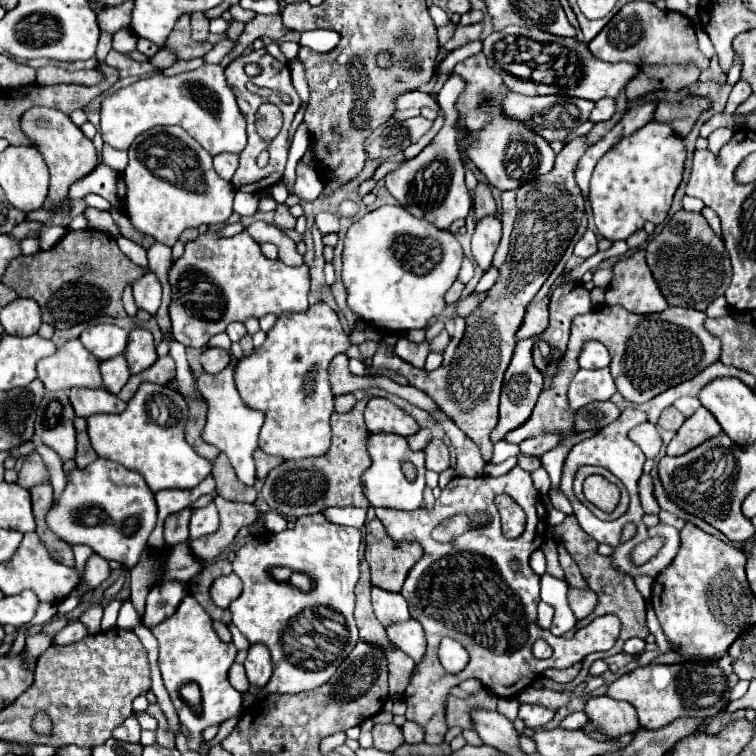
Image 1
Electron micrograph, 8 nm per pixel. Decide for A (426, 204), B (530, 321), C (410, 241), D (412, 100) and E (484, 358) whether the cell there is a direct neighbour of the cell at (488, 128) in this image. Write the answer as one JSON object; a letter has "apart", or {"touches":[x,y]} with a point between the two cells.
{"A":{"touches":[459,95]},"B":"apart","C":"apart","D":"apart","E":{"touches":[540,174]}}

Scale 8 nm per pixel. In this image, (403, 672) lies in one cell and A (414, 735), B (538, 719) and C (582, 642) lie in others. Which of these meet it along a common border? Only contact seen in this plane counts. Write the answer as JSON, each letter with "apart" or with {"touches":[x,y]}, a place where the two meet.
{"A":"apart","B":"apart","C":{"touches":[409,681]}}

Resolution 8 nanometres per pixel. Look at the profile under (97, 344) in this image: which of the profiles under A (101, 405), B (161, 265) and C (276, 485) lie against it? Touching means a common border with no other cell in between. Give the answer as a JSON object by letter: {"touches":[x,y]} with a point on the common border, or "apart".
{"A":"apart","B":"apart","C":"apart"}

